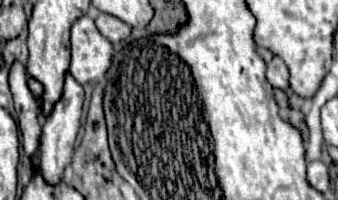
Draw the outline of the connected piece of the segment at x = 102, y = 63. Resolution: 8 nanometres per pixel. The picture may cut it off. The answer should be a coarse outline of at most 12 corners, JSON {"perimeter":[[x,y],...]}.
{"perimeter":[[89,16],[71,30],[69,72],[79,84],[101,80],[113,44]]}

